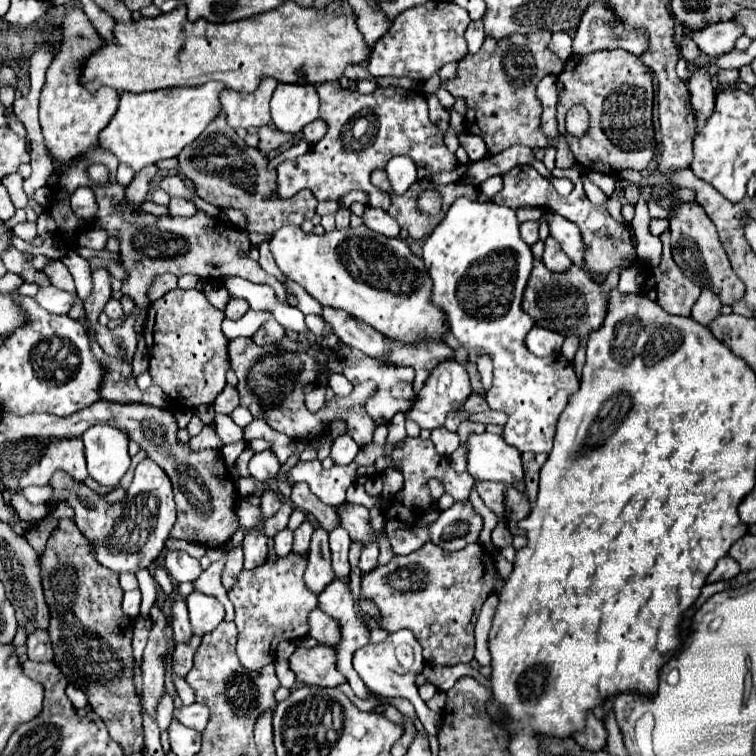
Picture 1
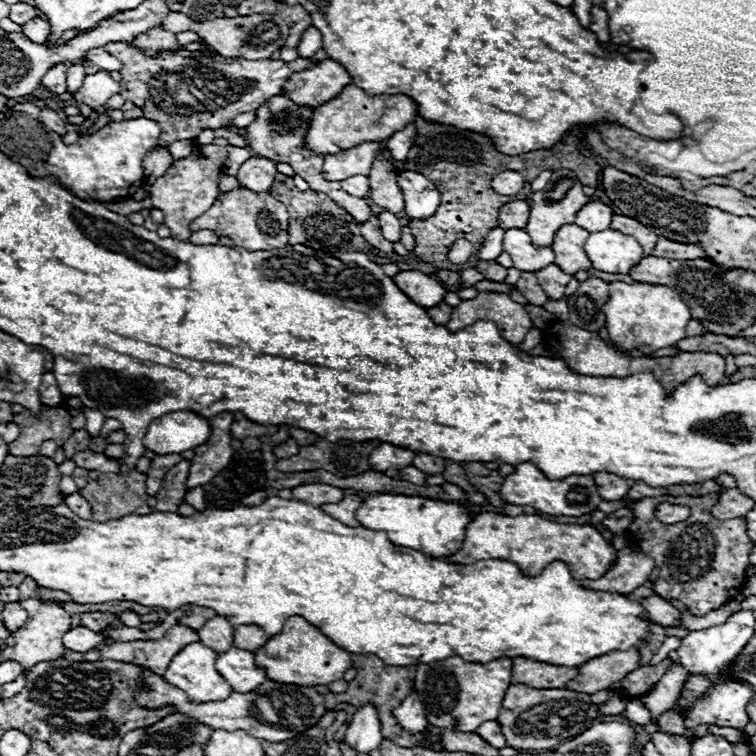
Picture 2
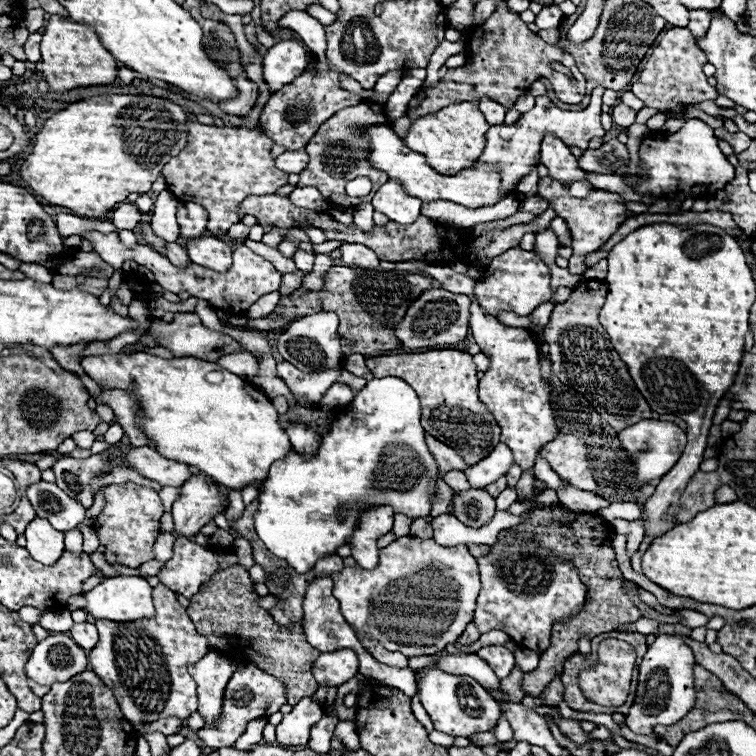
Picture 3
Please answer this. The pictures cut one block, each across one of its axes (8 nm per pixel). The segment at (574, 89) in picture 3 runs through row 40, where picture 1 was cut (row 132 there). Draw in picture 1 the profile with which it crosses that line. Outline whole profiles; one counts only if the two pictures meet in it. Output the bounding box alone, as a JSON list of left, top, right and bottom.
[442,32,578,168]

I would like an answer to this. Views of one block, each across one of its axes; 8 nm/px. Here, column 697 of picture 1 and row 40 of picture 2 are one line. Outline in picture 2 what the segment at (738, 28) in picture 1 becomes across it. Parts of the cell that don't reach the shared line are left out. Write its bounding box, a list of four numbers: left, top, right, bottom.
[22,18,50,44]

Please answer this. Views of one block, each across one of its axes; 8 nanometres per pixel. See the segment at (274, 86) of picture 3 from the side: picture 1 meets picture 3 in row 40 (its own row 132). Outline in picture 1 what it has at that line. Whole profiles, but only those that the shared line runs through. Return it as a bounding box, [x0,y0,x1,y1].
[272,84,318,134]

